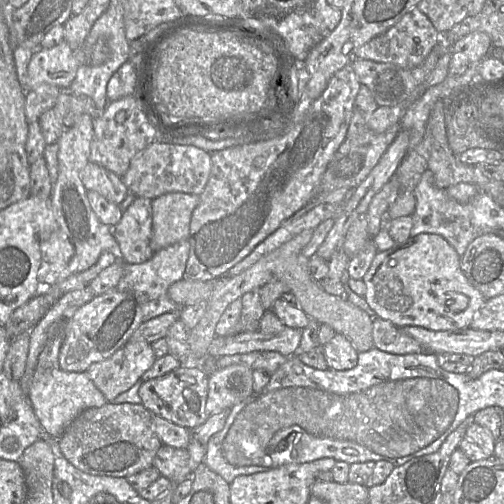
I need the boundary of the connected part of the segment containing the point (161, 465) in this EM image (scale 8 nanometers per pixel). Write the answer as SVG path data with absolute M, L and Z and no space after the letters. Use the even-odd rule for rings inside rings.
M162 445L153 460L153 467L176 485L191 477L190 457L187 449Z

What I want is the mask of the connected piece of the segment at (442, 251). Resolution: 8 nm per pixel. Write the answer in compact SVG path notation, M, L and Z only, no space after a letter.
M422 233L402 244L378 252L362 281L366 285L365 301L381 318L398 328L418 326L432 331L450 331L470 327L475 315L486 302L482 293L470 284L460 268L460 256L440 235Z

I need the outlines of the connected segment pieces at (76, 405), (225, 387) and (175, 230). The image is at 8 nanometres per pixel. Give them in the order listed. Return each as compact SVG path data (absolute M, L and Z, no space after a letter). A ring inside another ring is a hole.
M59 367L35 373L27 397L34 414L45 432L58 440L69 424L84 410L98 408L107 403L86 372L65 372Z
M230 365L208 376L205 412L208 416L231 409L254 394L253 369Z
M167 193L152 200L152 237L154 252L188 239L190 220L200 195Z

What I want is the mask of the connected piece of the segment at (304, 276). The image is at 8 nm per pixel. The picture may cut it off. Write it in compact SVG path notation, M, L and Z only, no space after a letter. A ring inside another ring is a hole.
M305 230L293 237L271 253L262 257L249 269L237 276L223 275L221 277L201 282L181 279L168 288L169 298L178 306L192 306L200 301L207 302L207 309L199 323L191 329L188 343L195 357L202 360L207 354L209 345L216 336L215 327L225 309L235 300L254 288L261 288L272 280L280 280L288 287L298 306L311 319L319 324L330 326L336 333L349 339L353 347L360 353L373 348L372 327L373 319L365 311L361 310L348 300L333 296L325 292L320 285L313 280L308 268L308 259L302 254L302 249L309 243L314 230Z

